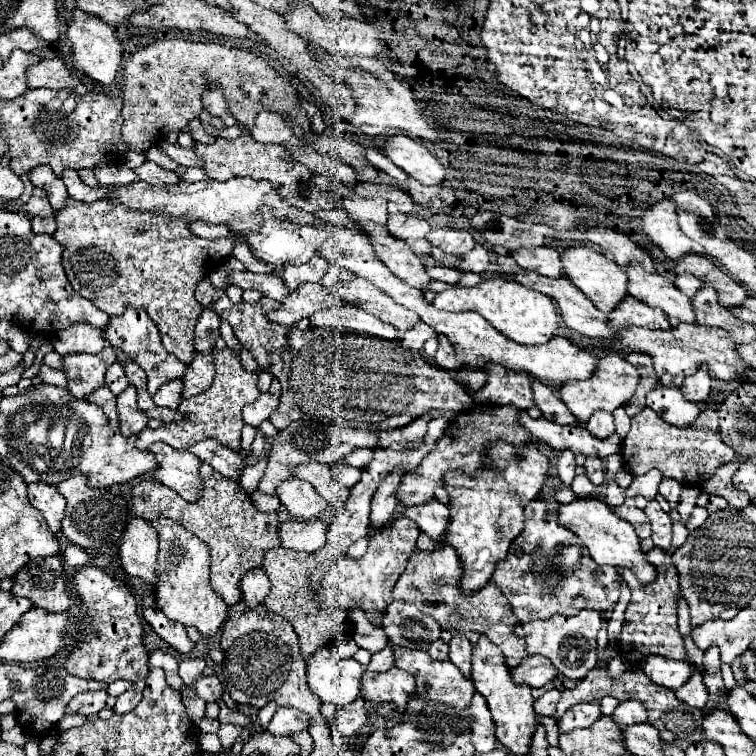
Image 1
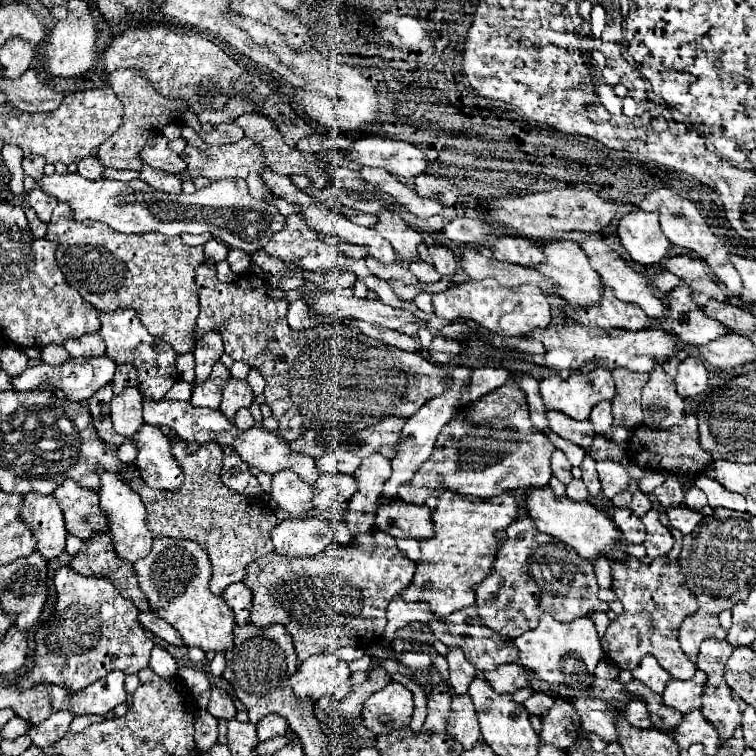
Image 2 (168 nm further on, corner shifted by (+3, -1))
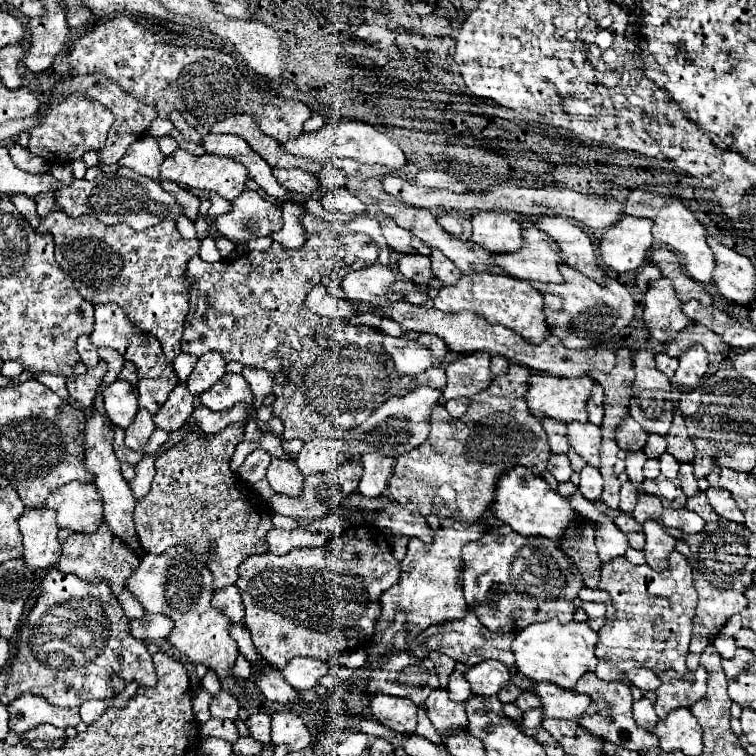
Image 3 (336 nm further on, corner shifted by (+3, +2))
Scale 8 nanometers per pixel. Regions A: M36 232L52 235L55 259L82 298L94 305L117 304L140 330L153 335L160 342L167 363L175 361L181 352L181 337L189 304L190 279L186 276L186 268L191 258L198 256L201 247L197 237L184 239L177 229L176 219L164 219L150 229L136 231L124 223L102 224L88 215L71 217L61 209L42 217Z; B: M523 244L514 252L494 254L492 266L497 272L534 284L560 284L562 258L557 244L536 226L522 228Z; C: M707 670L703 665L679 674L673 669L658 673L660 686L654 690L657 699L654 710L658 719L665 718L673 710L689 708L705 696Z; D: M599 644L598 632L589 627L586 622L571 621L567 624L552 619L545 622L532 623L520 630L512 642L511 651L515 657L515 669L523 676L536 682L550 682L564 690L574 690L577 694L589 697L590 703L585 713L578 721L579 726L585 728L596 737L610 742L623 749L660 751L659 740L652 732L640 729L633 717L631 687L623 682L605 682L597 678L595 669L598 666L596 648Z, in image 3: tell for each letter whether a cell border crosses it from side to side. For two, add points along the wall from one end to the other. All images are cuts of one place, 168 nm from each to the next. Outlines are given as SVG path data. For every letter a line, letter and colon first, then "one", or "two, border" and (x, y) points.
A: one
B: one
C: one
D: two, border (593, 673), (587, 671), (572, 689)

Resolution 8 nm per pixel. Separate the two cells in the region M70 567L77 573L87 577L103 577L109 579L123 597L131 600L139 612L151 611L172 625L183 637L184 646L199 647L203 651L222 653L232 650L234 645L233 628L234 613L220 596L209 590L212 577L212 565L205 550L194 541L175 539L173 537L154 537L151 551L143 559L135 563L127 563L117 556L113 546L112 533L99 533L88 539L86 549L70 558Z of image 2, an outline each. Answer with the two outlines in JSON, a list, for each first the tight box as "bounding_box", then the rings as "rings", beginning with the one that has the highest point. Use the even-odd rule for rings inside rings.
[{"bounding_box":[70,533,150,612],"rings":[[[99,533],[88,539],[86,549],[70,558],[70,567],[87,577],[109,579],[123,597],[134,603],[139,612],[150,611],[149,601],[139,587],[132,563],[117,556],[112,533]]]},{"bounding_box":[132,537,234,653],"rings":[[[154,537],[151,551],[143,559],[132,563],[139,580],[141,591],[147,596],[150,611],[172,625],[183,637],[184,646],[199,647],[203,651],[222,653],[232,650],[234,645],[233,628],[234,613],[220,596],[213,595],[209,590],[212,577],[212,565],[205,550],[194,541],[175,539],[173,537]]]}]

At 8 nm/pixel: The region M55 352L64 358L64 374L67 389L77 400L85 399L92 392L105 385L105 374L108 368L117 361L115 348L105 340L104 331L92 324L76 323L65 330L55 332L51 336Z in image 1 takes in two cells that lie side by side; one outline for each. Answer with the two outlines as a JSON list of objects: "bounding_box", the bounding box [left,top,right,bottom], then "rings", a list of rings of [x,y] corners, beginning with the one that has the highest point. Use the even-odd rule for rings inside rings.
[{"bounding_box":[51,323,108,357],"rings":[[[76,323],[51,336],[55,352],[64,357],[72,353],[99,354],[108,345],[104,331],[92,324]]]},{"bounding_box":[63,344,117,400],"rings":[[[109,344],[99,354],[72,353],[63,358],[67,389],[77,400],[105,385],[105,374],[117,361],[115,348]]]}]

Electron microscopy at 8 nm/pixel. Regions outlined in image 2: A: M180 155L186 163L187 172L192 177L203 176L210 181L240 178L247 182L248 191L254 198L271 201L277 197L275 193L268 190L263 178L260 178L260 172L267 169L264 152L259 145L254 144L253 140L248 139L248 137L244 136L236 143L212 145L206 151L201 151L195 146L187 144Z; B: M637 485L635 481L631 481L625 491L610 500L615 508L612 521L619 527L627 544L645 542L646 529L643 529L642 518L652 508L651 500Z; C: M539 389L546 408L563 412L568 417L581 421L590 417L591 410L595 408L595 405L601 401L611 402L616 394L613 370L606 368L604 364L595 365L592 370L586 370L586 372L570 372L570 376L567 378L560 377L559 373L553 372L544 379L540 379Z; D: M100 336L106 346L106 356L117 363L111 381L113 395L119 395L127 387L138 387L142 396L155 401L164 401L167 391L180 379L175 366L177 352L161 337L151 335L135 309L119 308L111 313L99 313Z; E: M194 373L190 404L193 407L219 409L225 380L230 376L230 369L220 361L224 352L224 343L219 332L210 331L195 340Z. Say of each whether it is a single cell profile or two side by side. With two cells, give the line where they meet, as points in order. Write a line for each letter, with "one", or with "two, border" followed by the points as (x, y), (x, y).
A: one
B: two, border (615, 508), (630, 508), (641, 518)
C: one
D: two, border (117, 365), (129, 363), (135, 369), (136, 386)
E: two, border (219, 361), (217, 360), (214, 363), (209, 375), (204, 380), (194, 384)

